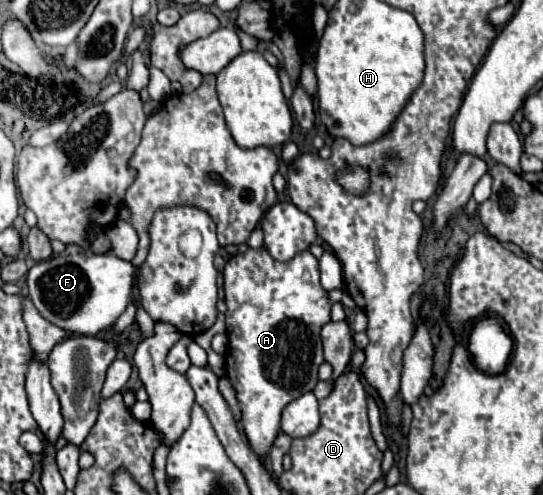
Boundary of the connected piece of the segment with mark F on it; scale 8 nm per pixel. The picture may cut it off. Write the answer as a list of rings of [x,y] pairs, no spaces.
[[[66,250],[32,266],[26,286],[28,296],[42,318],[72,334],[96,336],[98,332],[112,328],[126,310],[130,296],[136,290],[132,284],[134,272],[130,262],[116,258],[112,252],[98,256],[88,250]]]

